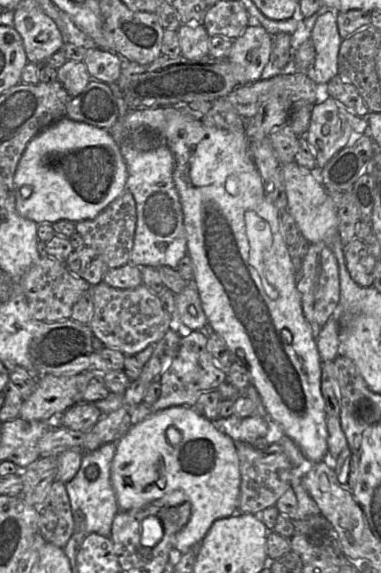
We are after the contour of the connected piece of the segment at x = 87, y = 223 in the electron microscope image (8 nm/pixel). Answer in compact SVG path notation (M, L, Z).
M126 189L118 198L104 208L96 218L75 223L76 232L83 238L84 245L98 251L109 269L130 263L136 230L136 204L131 192Z

